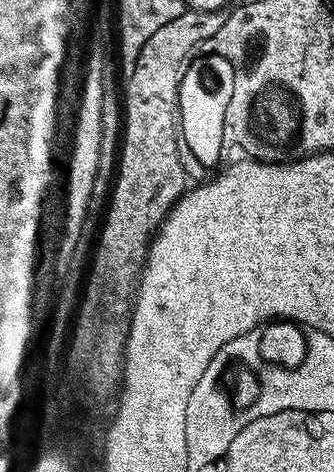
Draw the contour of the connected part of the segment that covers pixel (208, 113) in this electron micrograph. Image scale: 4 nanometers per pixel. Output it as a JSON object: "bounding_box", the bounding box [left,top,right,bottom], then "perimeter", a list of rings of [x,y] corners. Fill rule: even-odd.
{"bounding_box":[179,50,237,166],"perimeter":[[[216,50],[204,56],[197,53],[184,73],[179,85],[179,108],[181,139],[185,149],[204,166],[214,165],[225,149],[222,133],[225,131],[227,105],[234,94],[234,76],[237,67],[226,52]],[[209,75],[218,77],[218,86],[213,86]]]}

